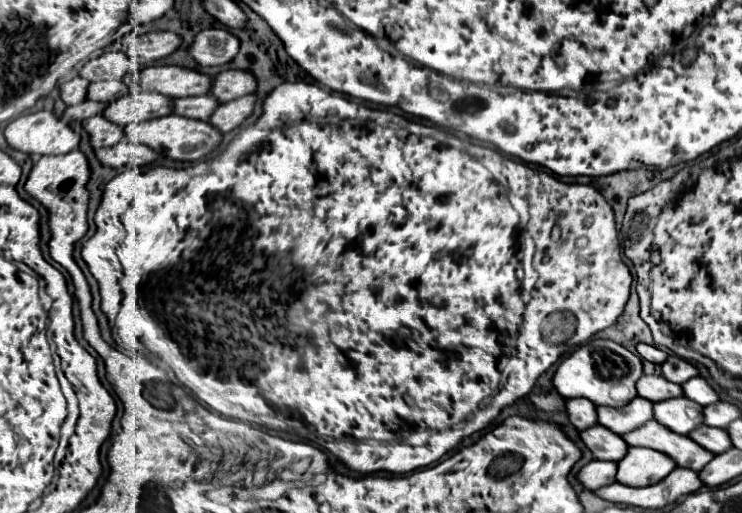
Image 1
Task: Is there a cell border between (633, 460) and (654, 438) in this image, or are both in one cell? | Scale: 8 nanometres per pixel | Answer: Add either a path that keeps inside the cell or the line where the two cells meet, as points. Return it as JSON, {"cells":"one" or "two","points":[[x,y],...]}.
{"cells":"two","points":[[629,446],[647,447],[648,449],[662,452],[674,460],[676,467]]}

